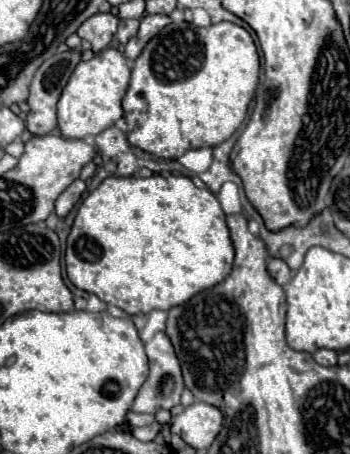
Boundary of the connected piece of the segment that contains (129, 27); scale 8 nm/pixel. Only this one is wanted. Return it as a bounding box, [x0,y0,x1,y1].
[117,20,139,44]

